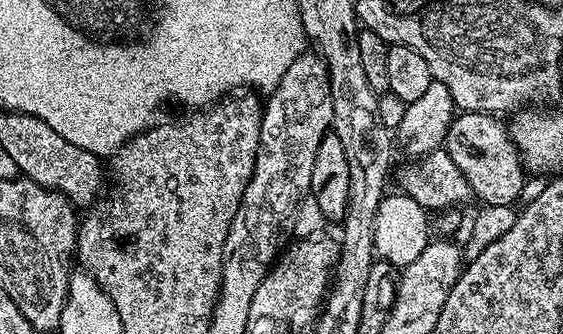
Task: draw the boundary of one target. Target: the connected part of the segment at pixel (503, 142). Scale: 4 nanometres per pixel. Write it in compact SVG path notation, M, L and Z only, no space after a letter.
M458 111L449 124L445 135L444 149L451 154L451 162L459 166L463 178L471 186L474 197L482 205L516 205L520 190L527 179L527 169L521 163L521 151L509 137L508 127L500 124L496 115L488 112Z

